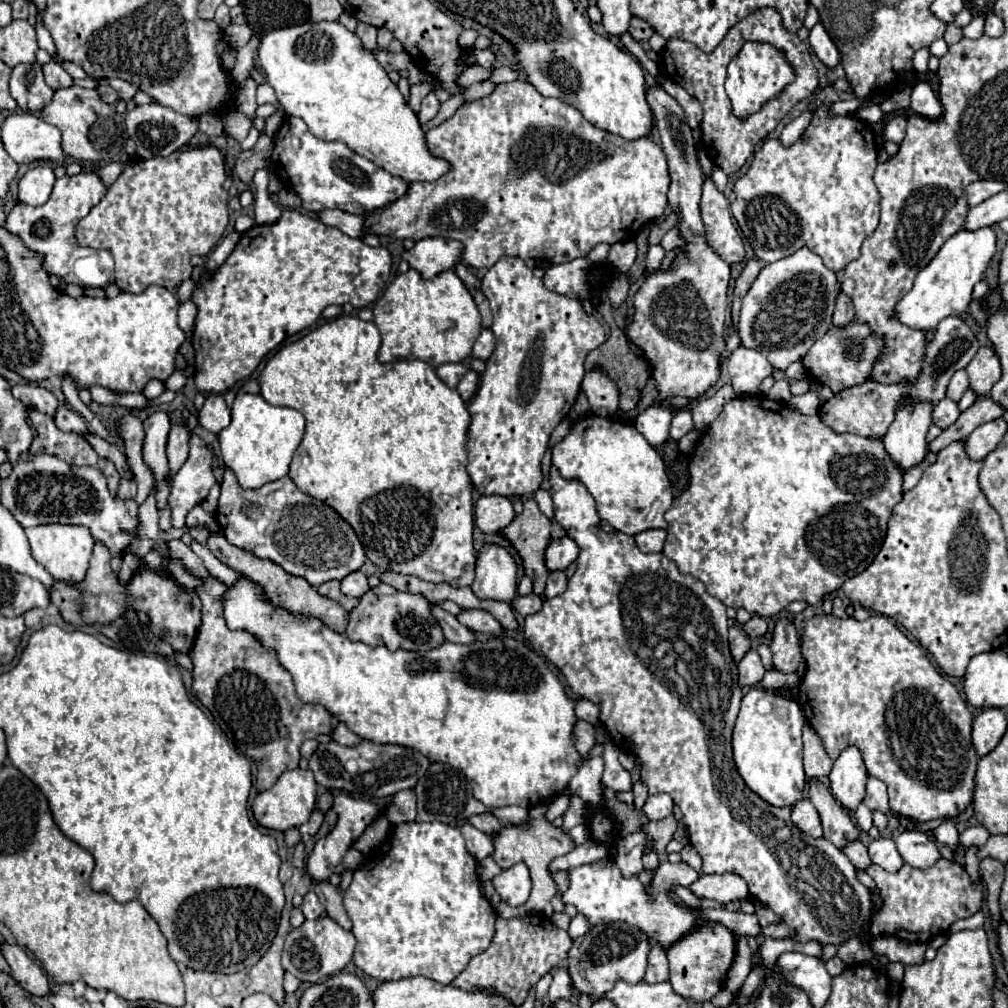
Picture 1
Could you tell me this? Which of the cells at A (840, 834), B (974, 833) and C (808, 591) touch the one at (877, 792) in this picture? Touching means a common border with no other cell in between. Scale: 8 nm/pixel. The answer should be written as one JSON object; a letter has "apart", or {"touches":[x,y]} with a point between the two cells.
{"A":"apart","B":"apart","C":"apart"}

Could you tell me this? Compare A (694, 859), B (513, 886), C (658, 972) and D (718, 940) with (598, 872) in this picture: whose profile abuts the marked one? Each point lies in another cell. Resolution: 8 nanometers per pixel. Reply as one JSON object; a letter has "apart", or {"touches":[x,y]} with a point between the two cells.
{"A":{"touches":[691,866]},"B":"apart","C":{"touches":[660,945]},"D":{"touches":[686,933]}}

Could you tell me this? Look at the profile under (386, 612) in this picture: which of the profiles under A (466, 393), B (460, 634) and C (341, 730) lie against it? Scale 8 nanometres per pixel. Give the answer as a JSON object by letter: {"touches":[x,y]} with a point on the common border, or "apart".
{"A":"apart","B":{"touches":[437,622]},"C":"apart"}

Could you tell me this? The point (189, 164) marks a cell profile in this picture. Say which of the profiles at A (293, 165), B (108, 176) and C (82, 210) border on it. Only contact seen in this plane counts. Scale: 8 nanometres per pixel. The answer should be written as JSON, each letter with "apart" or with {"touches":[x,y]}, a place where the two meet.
{"A":"apart","B":{"touches":[118,176]},"C":{"touches":[93,247]}}

